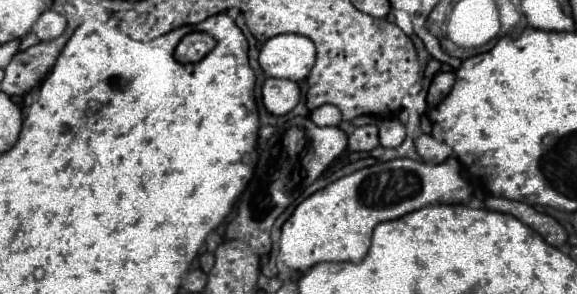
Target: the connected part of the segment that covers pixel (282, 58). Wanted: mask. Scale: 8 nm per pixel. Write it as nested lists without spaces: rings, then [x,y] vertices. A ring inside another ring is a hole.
[[[294,33],[276,35],[268,39],[258,55],[262,71],[270,77],[290,81],[306,79],[316,59],[316,47],[310,39]]]

